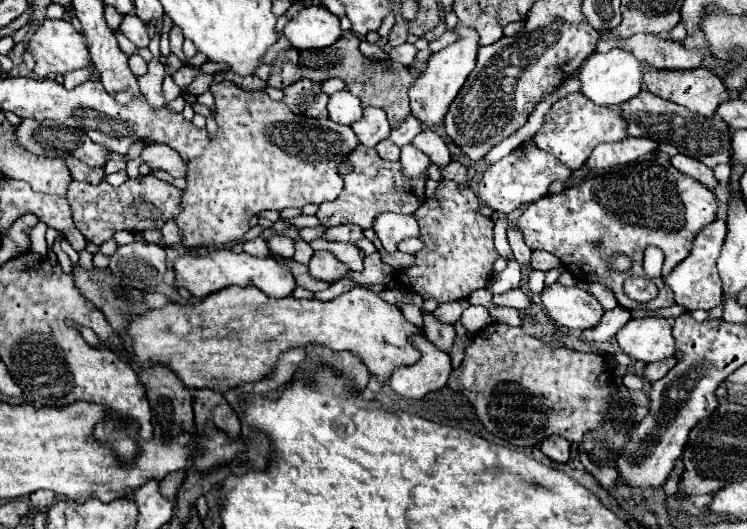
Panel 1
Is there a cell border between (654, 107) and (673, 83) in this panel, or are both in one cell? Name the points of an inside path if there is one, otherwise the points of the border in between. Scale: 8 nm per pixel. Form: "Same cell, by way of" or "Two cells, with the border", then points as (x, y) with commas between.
Two cells, with the border (644, 86), (654, 96), (659, 96), (664, 100), (685, 106), (688, 110), (696, 112), (696, 114), (707, 117), (712, 117), (716, 114)

